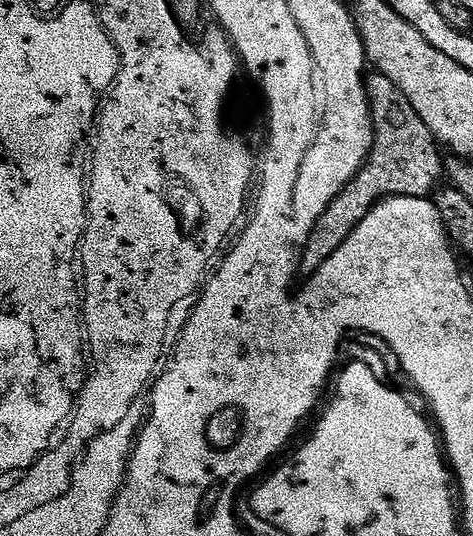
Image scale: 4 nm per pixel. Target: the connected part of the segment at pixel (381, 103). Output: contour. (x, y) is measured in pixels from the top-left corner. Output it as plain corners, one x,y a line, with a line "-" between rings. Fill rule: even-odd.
375,73
372,76
370,76
367,84
367,93
371,96
371,120
375,130
375,140
371,146
371,152
367,155
367,160
363,163
363,168
359,170
345,190
342,190
333,202
328,205
327,213
325,214
325,243
323,243
323,249
321,249
321,245
319,245
319,249
317,247
311,249
313,241
317,241
315,235
321,235
321,233
312,233
309,236
309,242
303,252
299,268
300,271
303,271
303,275
307,280
316,275
321,259
327,261
352,235
353,229
359,227
361,220
365,219
376,204
382,202
385,198
395,198
403,195
414,199
430,198
438,188
439,184
437,183
445,175
444,152
439,144
435,142
429,125
425,125
425,121
421,121
421,117
417,117
417,109
413,109
413,105
409,105
409,101
405,101
402,93
395,90
395,86
384,75

